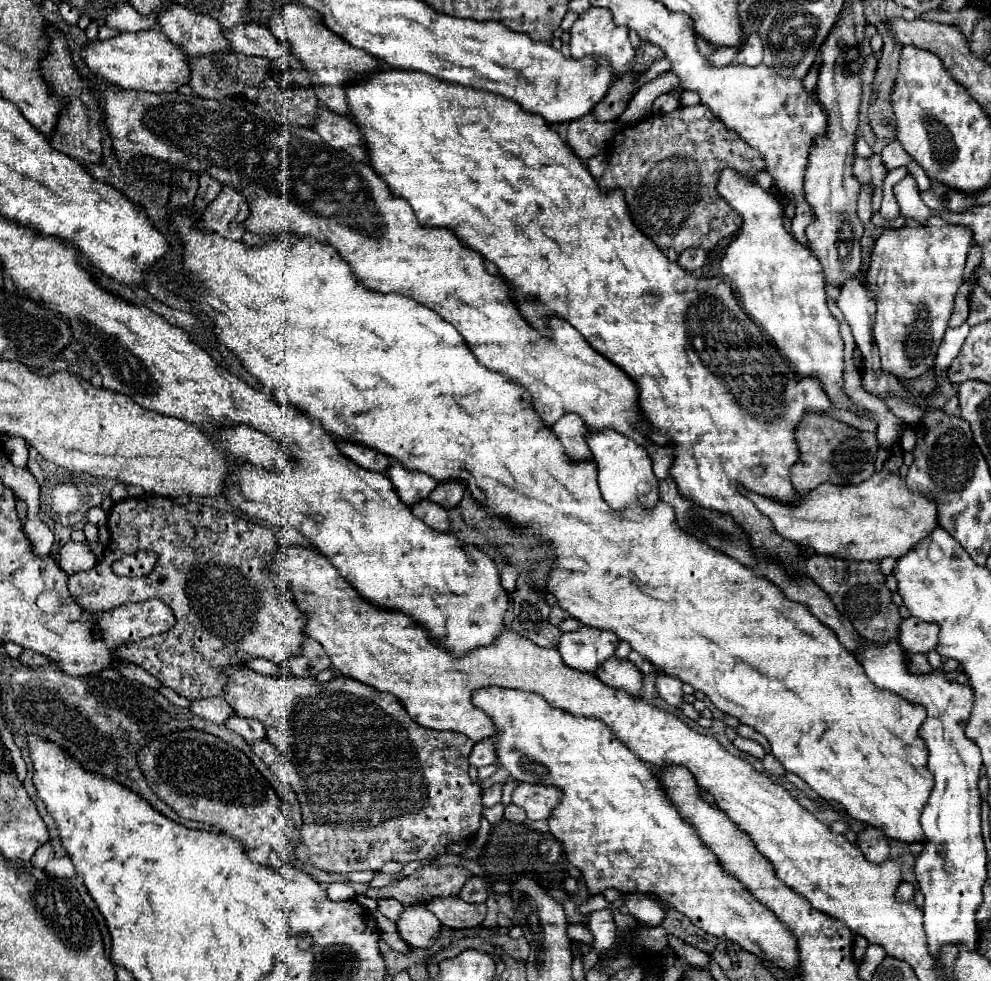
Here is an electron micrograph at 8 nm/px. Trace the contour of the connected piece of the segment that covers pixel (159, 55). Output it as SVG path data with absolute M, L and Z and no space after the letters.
M160 30L124 32L110 40L86 42L82 46L82 60L98 78L122 90L174 92L190 80L190 70L186 64L188 58Z

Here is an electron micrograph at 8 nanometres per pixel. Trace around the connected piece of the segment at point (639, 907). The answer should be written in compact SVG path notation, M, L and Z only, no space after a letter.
M624 894L624 904L630 912L630 916L634 916L636 920L648 924L648 926L660 926L662 918L666 916L664 908L660 908L660 904L656 900L652 900L648 894Z

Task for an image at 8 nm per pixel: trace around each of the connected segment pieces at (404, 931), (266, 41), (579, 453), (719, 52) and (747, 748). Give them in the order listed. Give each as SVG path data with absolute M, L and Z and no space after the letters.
M420 906L416 908L406 908L400 914L398 920L398 930L402 940L406 940L414 948L432 948L436 938L442 934L442 924L440 920L430 912Z
M240 24L240 28L224 30L224 38L232 44L232 48L236 52L242 52L242 54L248 54L248 56L282 58L284 54L292 52L288 48L288 44L276 40L266 26Z
M566 414L562 416L554 426L552 432L556 434L556 438L560 440L560 444L564 446L566 456L572 462L586 462L592 460L592 452L588 448L586 436L590 432L590 428L584 424L584 420L580 420L580 416L576 414Z
M718 46L710 56L708 60L714 64L714 66L724 66L724 64L732 64L732 60L736 58L736 54L740 52L742 46Z
M736 736L736 740L734 740L732 744L734 744L740 752L746 752L746 754L758 758L758 760L764 758L764 746L758 744L758 742L754 742L754 740L748 740L748 738L740 738L740 736Z

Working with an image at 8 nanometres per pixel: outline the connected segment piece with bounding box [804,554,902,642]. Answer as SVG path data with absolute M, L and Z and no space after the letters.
M814 554L804 560L804 572L816 584L820 584L820 588L824 588L824 592L832 598L838 612L848 616L848 620L854 624L854 628L856 628L856 632L860 632L860 636L864 636L866 640L872 640L872 642L890 642L890 640L898 638L898 624L900 624L902 616L898 614L898 606L890 598L890 590L884 586L884 574L878 570L876 562L850 562L850 560L840 560L834 556Z

